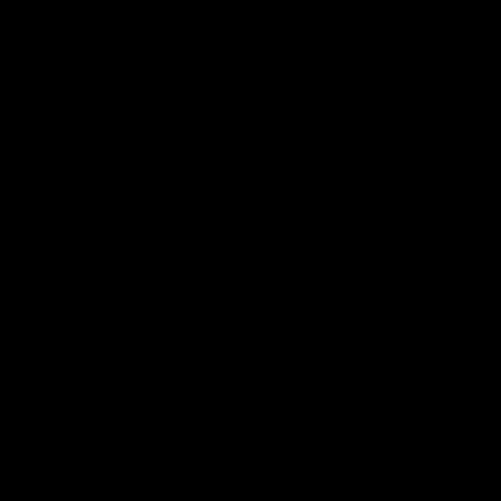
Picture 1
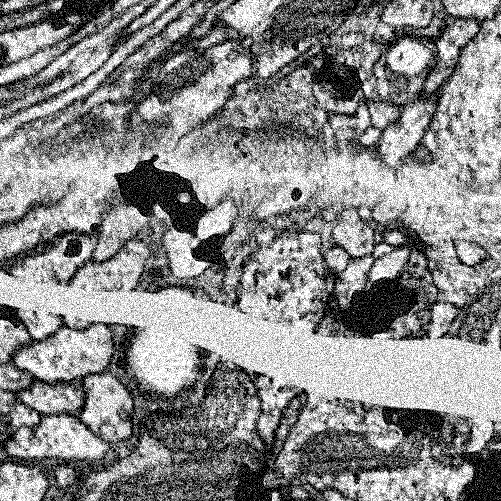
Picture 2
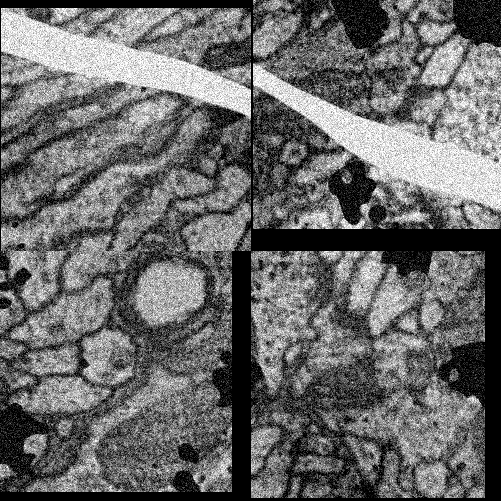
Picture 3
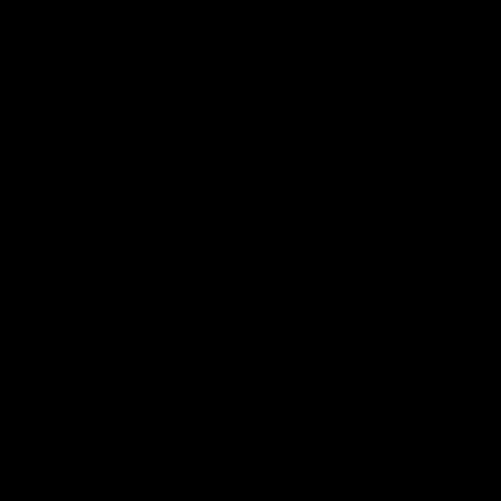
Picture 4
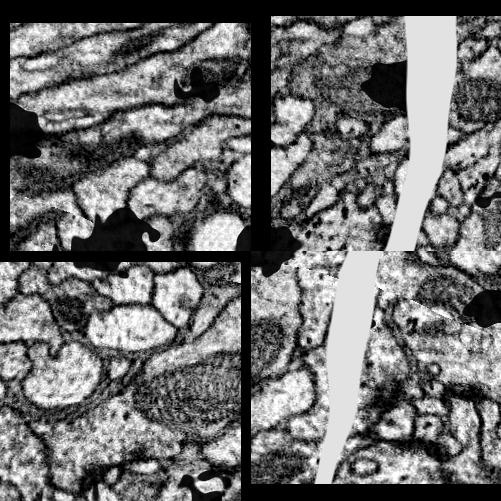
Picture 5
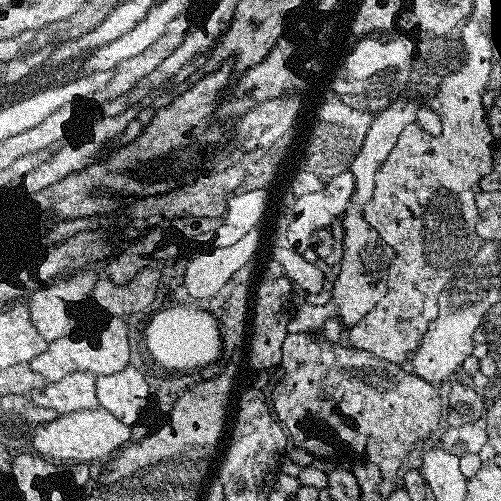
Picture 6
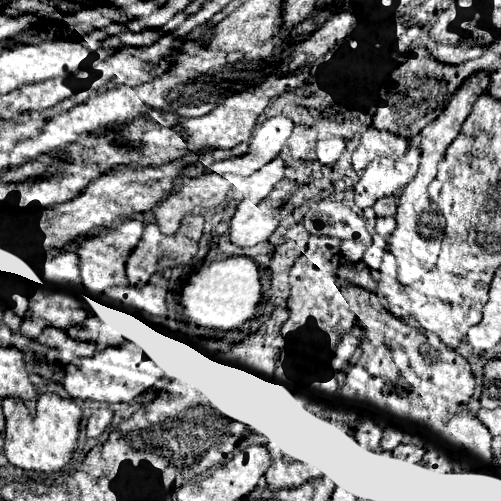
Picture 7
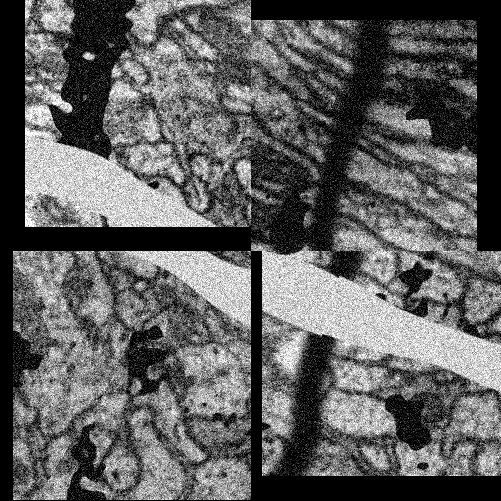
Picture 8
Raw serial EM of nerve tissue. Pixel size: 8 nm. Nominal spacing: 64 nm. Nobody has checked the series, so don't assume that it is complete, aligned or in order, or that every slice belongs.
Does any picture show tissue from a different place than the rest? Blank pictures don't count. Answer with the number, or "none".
none

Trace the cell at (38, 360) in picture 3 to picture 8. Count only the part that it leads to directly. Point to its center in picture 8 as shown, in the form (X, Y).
(350, 377)

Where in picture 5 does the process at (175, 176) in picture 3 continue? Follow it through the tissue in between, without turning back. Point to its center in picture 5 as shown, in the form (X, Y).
(205, 143)

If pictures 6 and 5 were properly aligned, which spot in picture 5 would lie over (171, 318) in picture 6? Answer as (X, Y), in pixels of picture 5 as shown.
(217, 226)

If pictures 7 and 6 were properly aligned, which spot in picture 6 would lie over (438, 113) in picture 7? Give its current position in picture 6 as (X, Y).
(360, 150)

